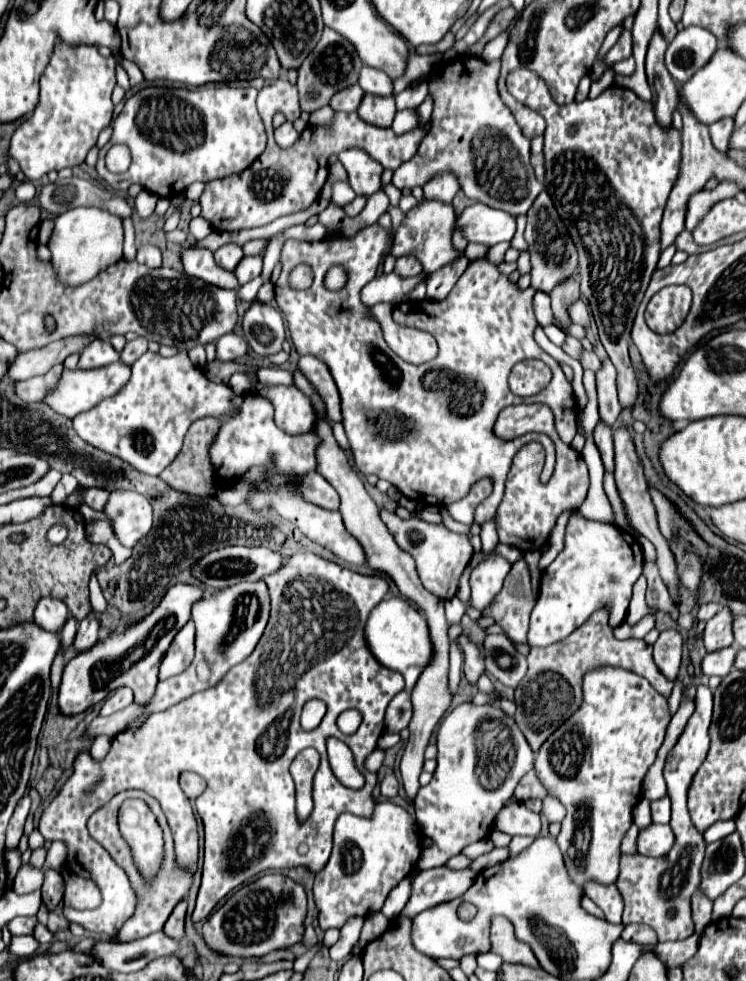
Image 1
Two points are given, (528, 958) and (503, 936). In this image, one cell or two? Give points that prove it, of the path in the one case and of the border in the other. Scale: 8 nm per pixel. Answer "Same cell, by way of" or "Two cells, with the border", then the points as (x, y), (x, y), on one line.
Same cell, by way of (516, 946)

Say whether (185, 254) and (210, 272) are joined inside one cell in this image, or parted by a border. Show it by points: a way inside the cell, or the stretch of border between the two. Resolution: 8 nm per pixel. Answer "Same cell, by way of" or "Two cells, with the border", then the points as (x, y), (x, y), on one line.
Same cell, by way of (197, 271)

